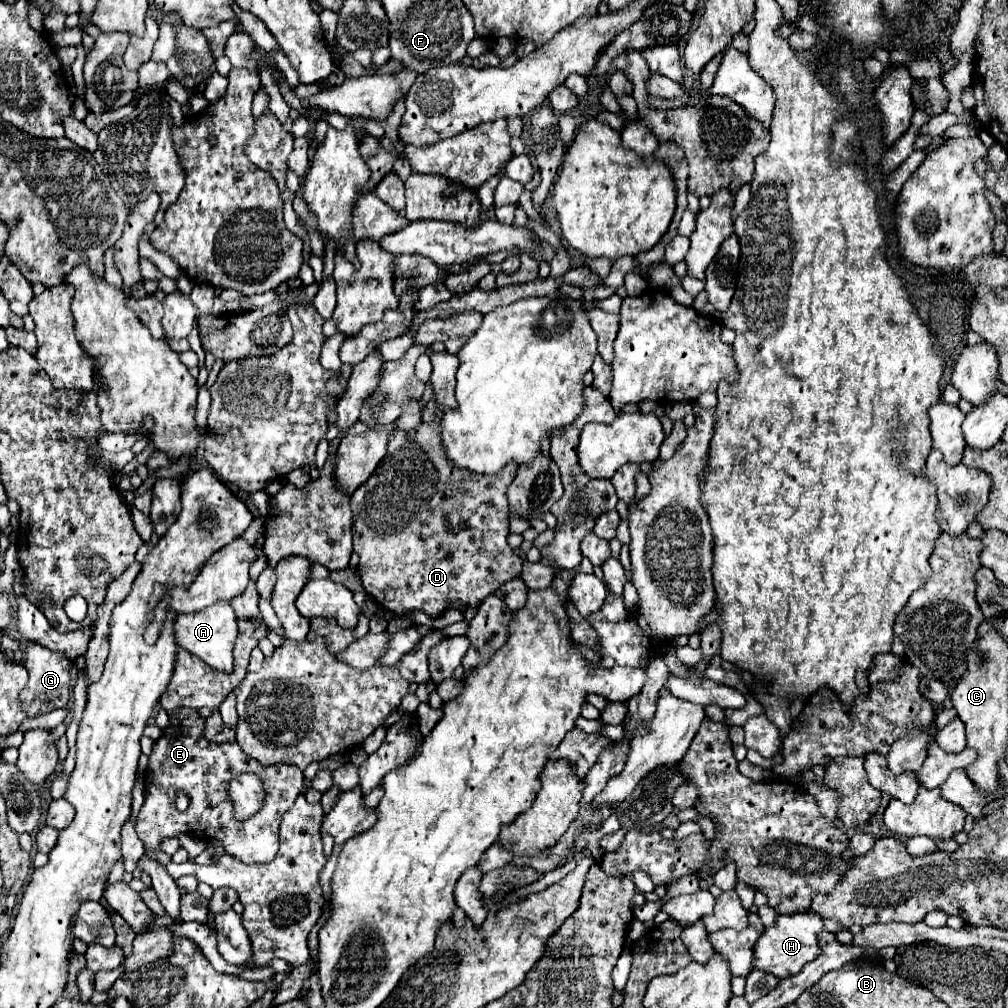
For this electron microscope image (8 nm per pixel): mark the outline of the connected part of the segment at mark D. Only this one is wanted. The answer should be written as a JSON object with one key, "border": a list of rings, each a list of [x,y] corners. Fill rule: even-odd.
{"border":[[[439,410],[435,412],[433,422],[421,424],[415,430],[409,430],[409,432],[397,430],[397,432],[393,432],[391,438],[389,438],[389,450],[387,450],[385,458],[379,462],[379,466],[373,472],[373,476],[365,484],[361,484],[353,492],[353,496],[351,496],[351,510],[353,510],[353,550],[359,554],[357,574],[361,576],[365,592],[375,598],[377,606],[381,610],[389,610],[389,612],[395,612],[395,614],[403,614],[407,610],[425,610],[429,616],[435,618],[439,612],[445,610],[445,604],[449,600],[463,600],[469,606],[475,606],[481,600],[485,600],[491,592],[495,592],[499,586],[503,586],[511,578],[519,576],[521,574],[521,566],[523,566],[523,560],[507,544],[507,536],[509,536],[509,510],[507,510],[505,490],[511,484],[511,480],[515,478],[515,472],[517,472],[515,464],[509,464],[507,468],[503,468],[495,476],[479,476],[479,474],[471,474],[467,470],[453,468],[451,462],[447,462],[443,446],[441,446],[437,414],[439,414]]]}

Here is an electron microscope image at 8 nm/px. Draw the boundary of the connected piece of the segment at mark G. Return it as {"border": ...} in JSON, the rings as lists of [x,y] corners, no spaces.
{"border":[[[27,644],[25,648],[25,668],[29,670],[29,682],[21,692],[23,708],[29,716],[51,712],[55,708],[65,708],[71,700],[71,668],[73,660],[67,660],[61,652],[51,652],[39,644]]]}

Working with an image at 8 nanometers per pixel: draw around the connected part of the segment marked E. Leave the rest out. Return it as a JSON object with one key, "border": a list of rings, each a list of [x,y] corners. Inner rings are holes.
{"border":[[[183,710],[177,718],[171,718],[169,728],[163,730],[161,738],[155,742],[145,770],[145,802],[135,824],[137,836],[143,840],[145,850],[159,850],[163,838],[183,832],[201,842],[223,842],[227,854],[241,862],[271,862],[277,854],[281,818],[303,790],[303,772],[287,764],[263,768],[263,764],[251,760],[237,742],[213,744],[203,738],[203,724],[205,720],[197,710]],[[241,772],[255,772],[265,778],[267,792],[263,808],[247,822],[233,820],[233,808],[227,796],[227,782]],[[177,790],[183,790],[189,796],[189,808],[185,812],[177,812],[175,808]]]}

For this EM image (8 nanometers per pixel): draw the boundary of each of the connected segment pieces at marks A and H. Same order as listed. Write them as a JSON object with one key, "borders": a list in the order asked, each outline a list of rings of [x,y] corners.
{"borders":[[[[219,600],[207,606],[203,612],[179,614],[175,620],[175,636],[177,644],[191,654],[205,660],[211,668],[219,672],[231,672],[233,668],[233,642],[237,636],[237,616],[227,600]]],[[[803,912],[803,914],[793,914],[793,916],[777,916],[775,924],[771,928],[765,928],[761,938],[755,944],[755,968],[775,974],[777,978],[787,978],[801,968],[815,960],[821,952],[819,944],[819,932],[825,930],[825,922],[819,914],[815,912]]]]}

